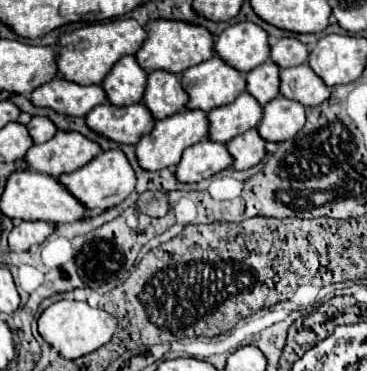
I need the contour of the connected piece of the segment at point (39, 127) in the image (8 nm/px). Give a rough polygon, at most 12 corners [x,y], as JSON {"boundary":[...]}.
{"boundary":[[32,117],[26,125],[34,143],[52,139],[58,131],[48,117]]}

